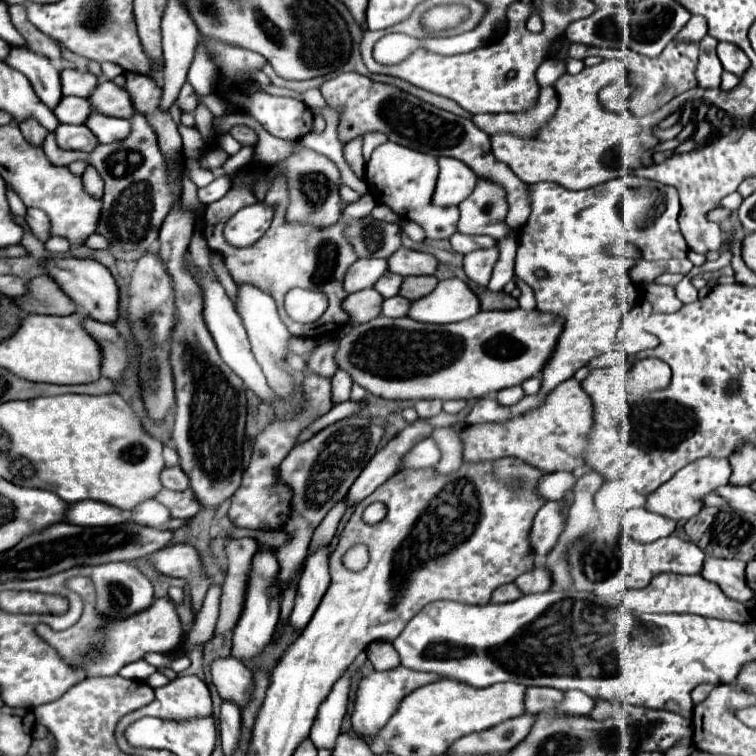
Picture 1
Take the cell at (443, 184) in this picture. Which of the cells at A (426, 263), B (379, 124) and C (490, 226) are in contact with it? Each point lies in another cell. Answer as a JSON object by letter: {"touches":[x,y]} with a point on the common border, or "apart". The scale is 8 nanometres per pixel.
{"A":"apart","B":{"touches":[462,161]},"C":{"touches":[470,192]}}

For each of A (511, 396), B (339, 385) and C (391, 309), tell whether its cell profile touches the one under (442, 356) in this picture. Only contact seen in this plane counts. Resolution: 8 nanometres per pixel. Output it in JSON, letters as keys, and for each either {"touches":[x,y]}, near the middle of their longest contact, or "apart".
{"A":{"touches":[506,388]},"B":{"touches":[347,373]},"C":{"touches":[393,317]}}

